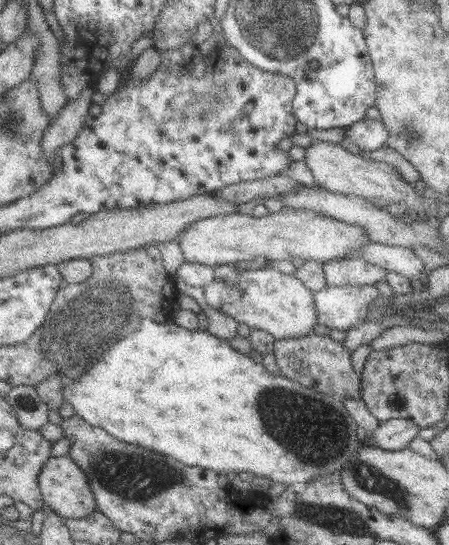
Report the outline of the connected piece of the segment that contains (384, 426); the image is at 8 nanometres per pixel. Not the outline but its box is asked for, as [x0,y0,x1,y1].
[367,418,418,451]

